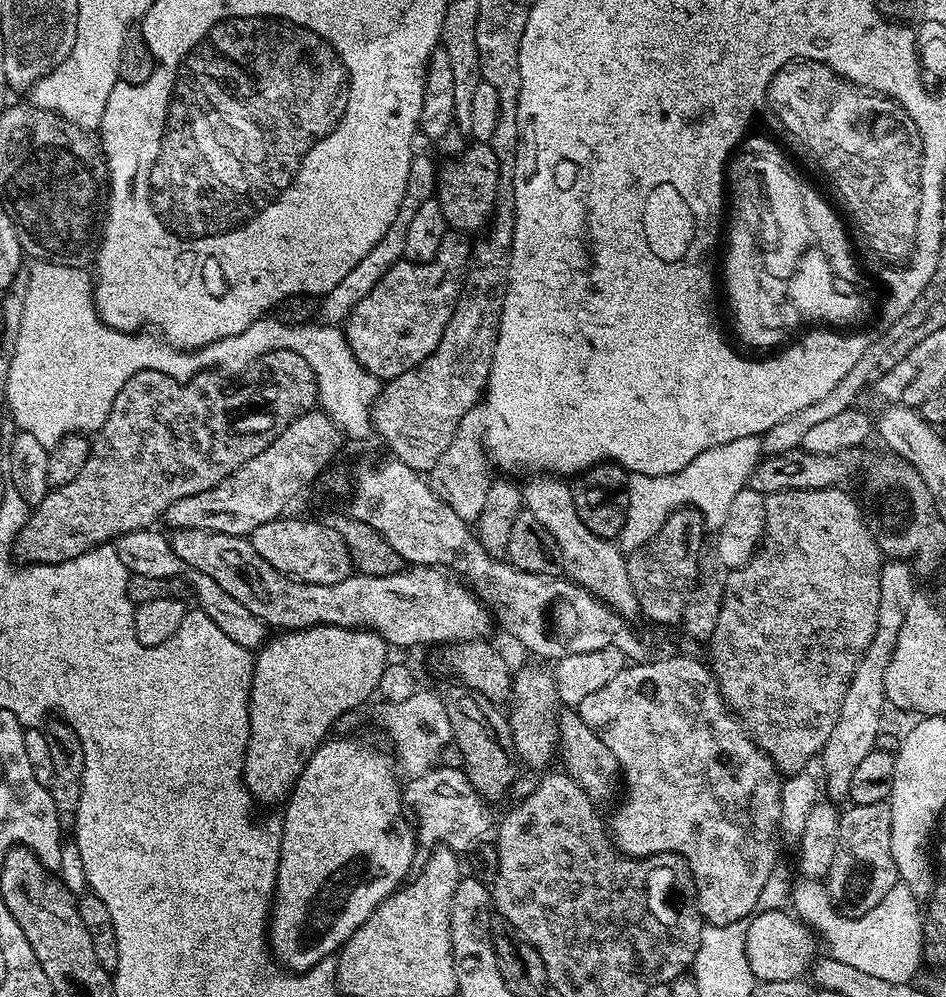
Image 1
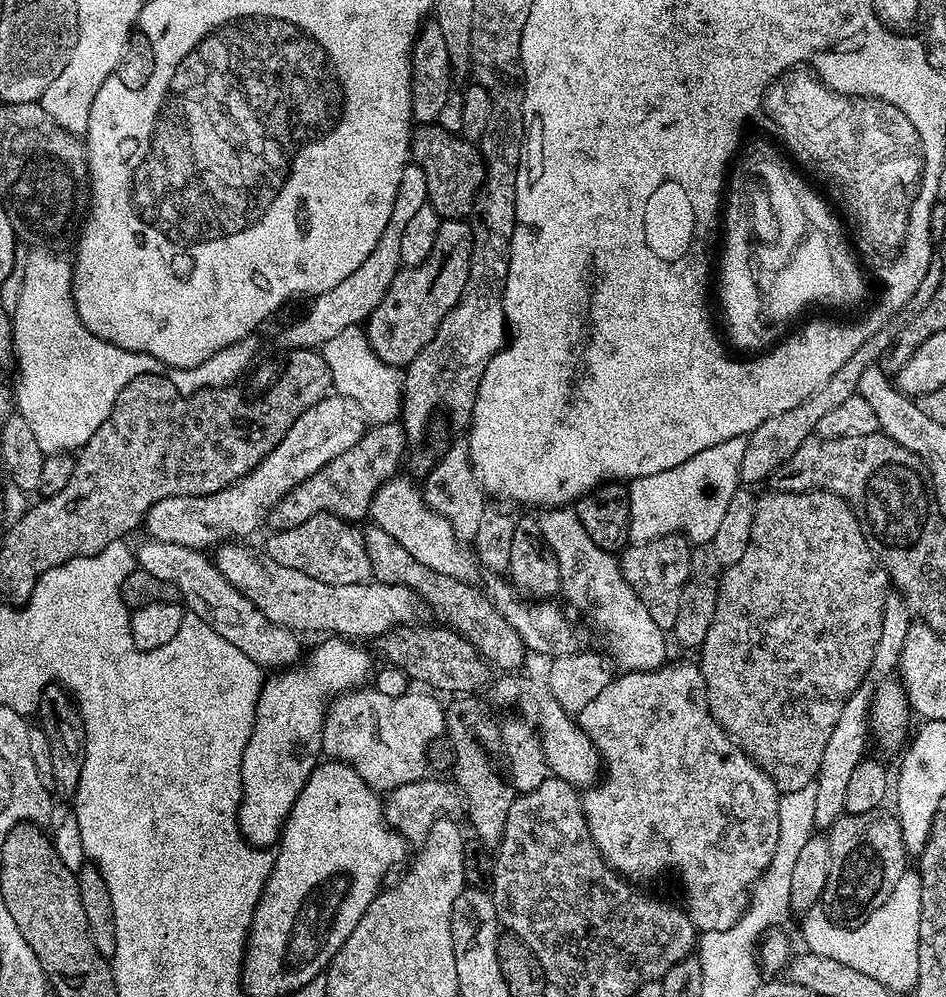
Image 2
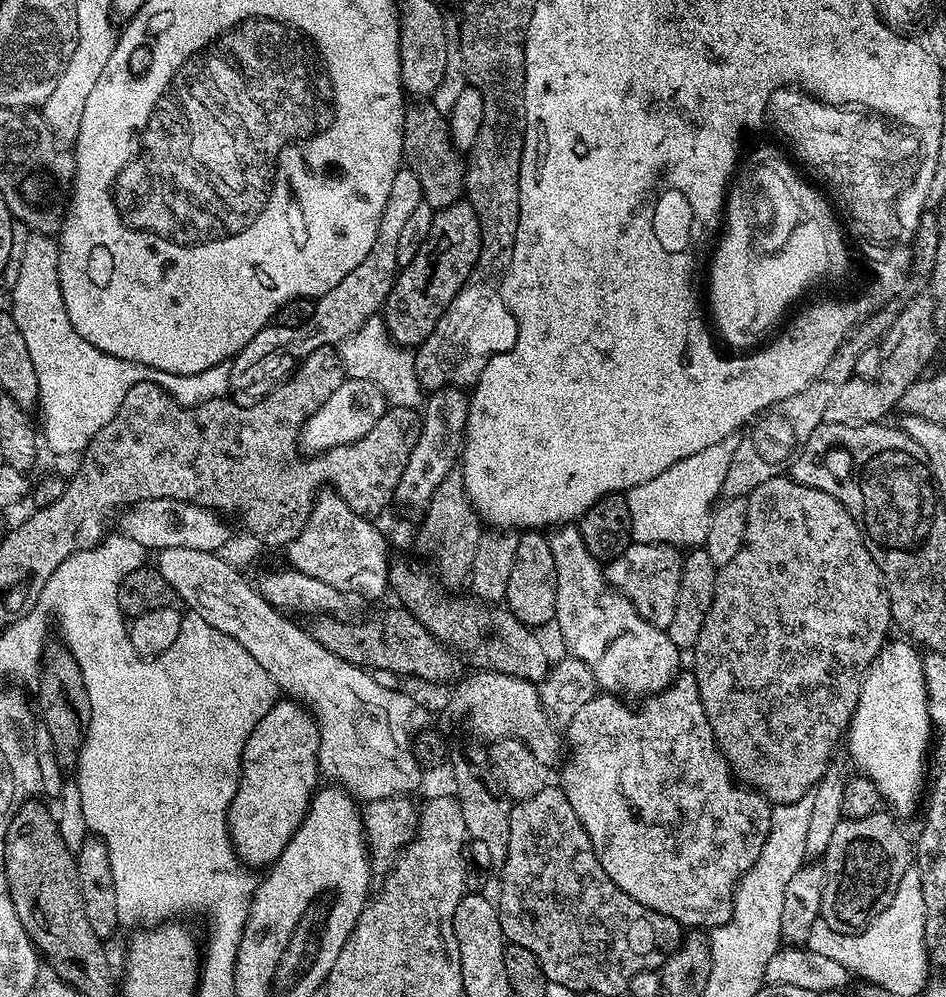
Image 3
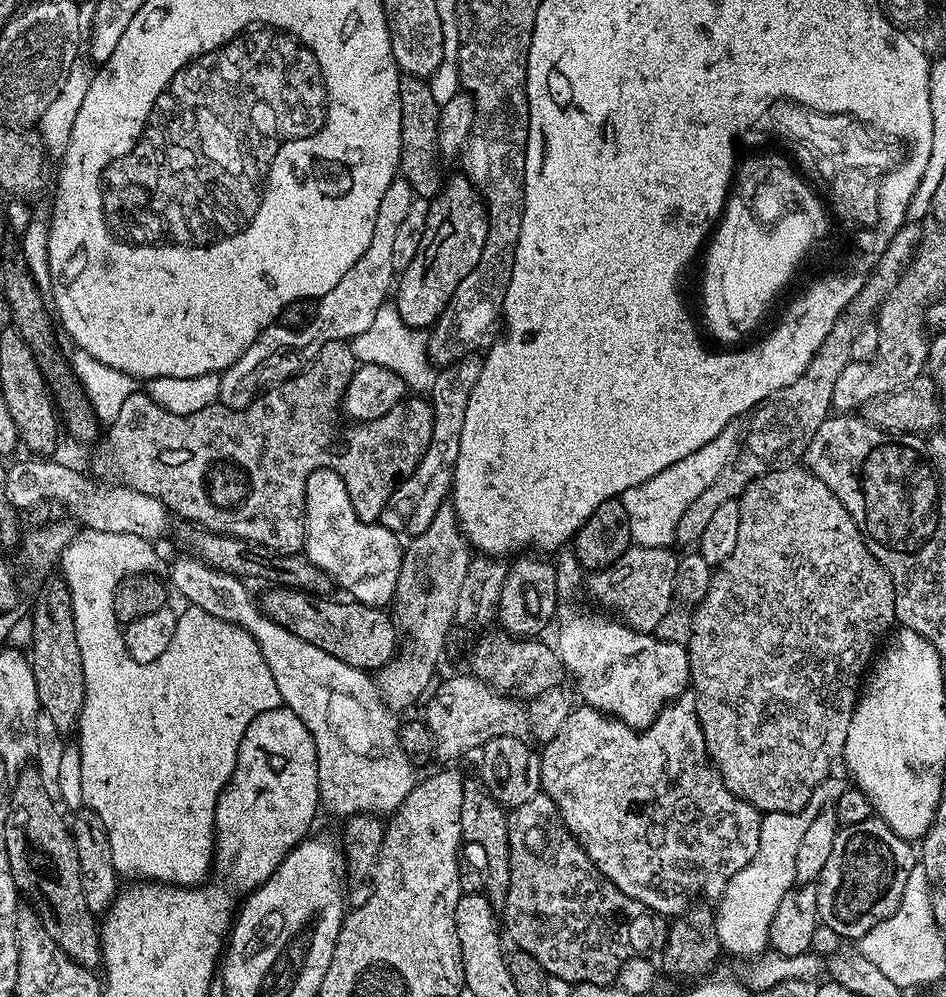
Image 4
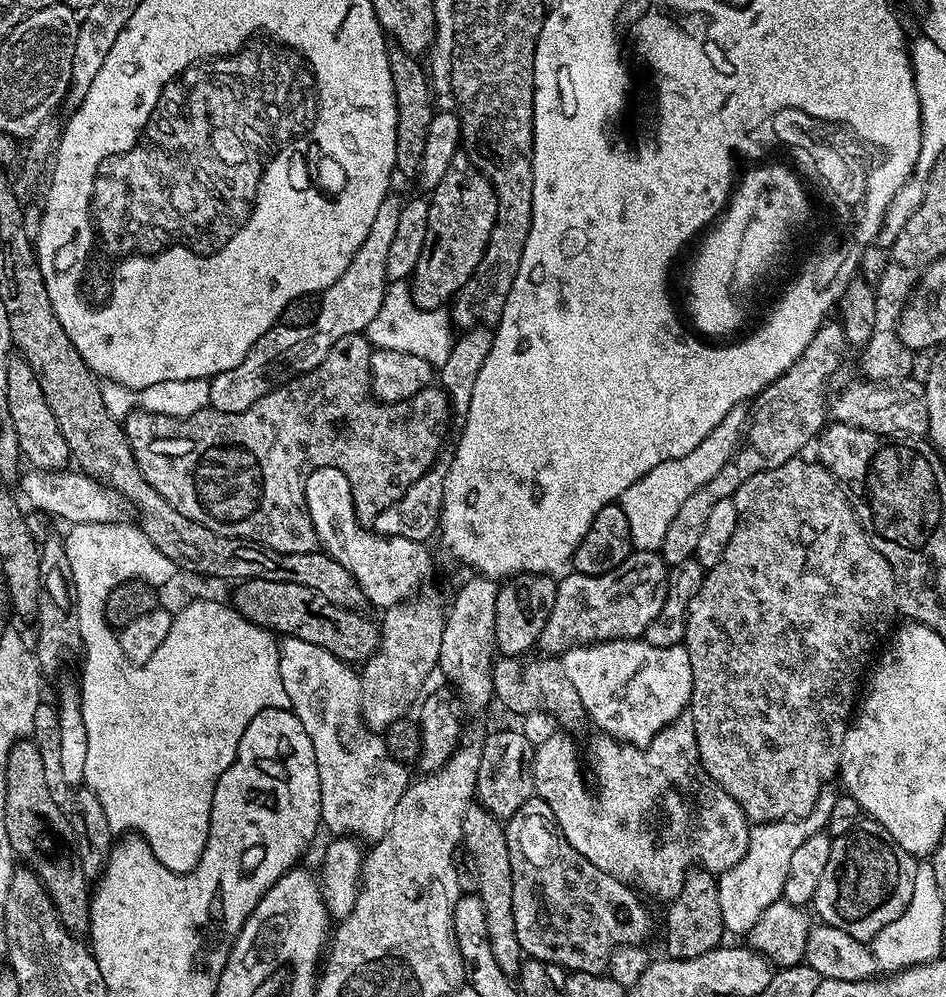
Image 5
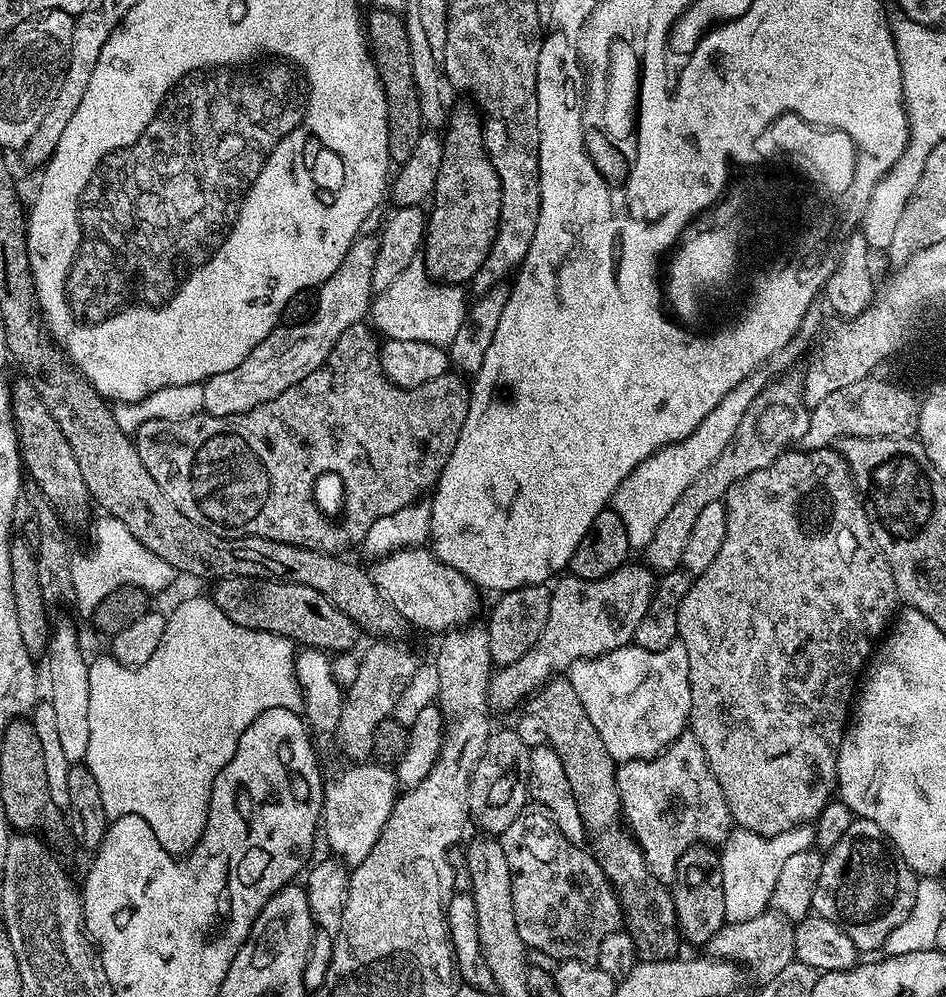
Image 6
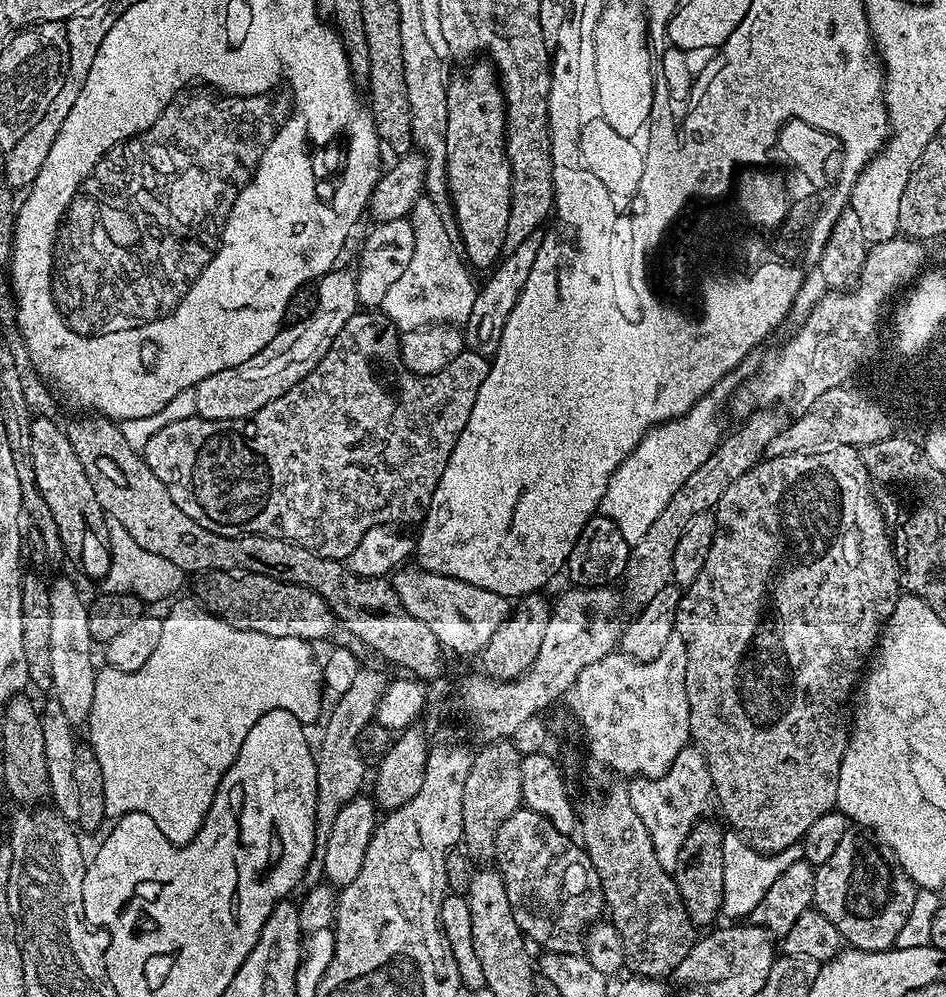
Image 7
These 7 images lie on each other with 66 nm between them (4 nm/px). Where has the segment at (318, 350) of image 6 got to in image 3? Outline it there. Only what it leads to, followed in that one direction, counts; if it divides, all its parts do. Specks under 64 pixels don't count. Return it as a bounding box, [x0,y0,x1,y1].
[228,166,422,393]

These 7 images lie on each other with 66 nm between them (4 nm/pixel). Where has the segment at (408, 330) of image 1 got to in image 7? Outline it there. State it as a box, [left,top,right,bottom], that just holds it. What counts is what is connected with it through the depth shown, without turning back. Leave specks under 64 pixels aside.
[446,63,512,269]

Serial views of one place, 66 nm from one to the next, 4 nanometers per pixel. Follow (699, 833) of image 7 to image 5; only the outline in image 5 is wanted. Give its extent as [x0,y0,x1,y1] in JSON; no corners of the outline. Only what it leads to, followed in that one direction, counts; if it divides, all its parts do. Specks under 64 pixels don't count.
[664,870,726,960]

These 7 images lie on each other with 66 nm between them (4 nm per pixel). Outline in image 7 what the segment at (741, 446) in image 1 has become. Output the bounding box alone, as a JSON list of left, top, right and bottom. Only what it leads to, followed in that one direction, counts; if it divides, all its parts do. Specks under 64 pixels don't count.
[599,390,722,546]

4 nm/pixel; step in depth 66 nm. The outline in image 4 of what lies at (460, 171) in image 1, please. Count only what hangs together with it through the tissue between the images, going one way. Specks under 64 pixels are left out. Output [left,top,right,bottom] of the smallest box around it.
[399,75,442,201]

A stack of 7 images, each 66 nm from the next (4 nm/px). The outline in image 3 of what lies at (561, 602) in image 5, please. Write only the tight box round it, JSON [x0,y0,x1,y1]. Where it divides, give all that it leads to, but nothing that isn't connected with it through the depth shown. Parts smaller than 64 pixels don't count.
[604,544,684,629]

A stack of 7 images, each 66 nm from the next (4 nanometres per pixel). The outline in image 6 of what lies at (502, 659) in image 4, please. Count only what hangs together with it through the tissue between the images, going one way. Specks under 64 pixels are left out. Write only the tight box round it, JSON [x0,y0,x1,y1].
[526,679,682,961]

